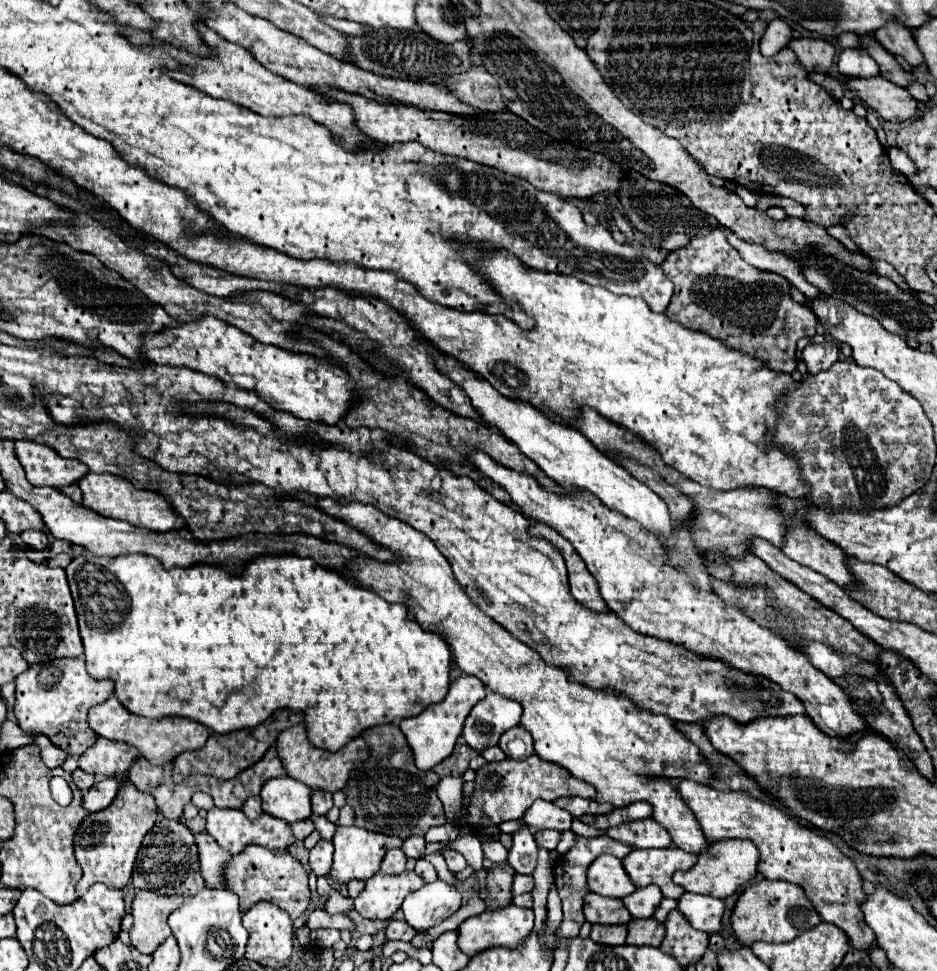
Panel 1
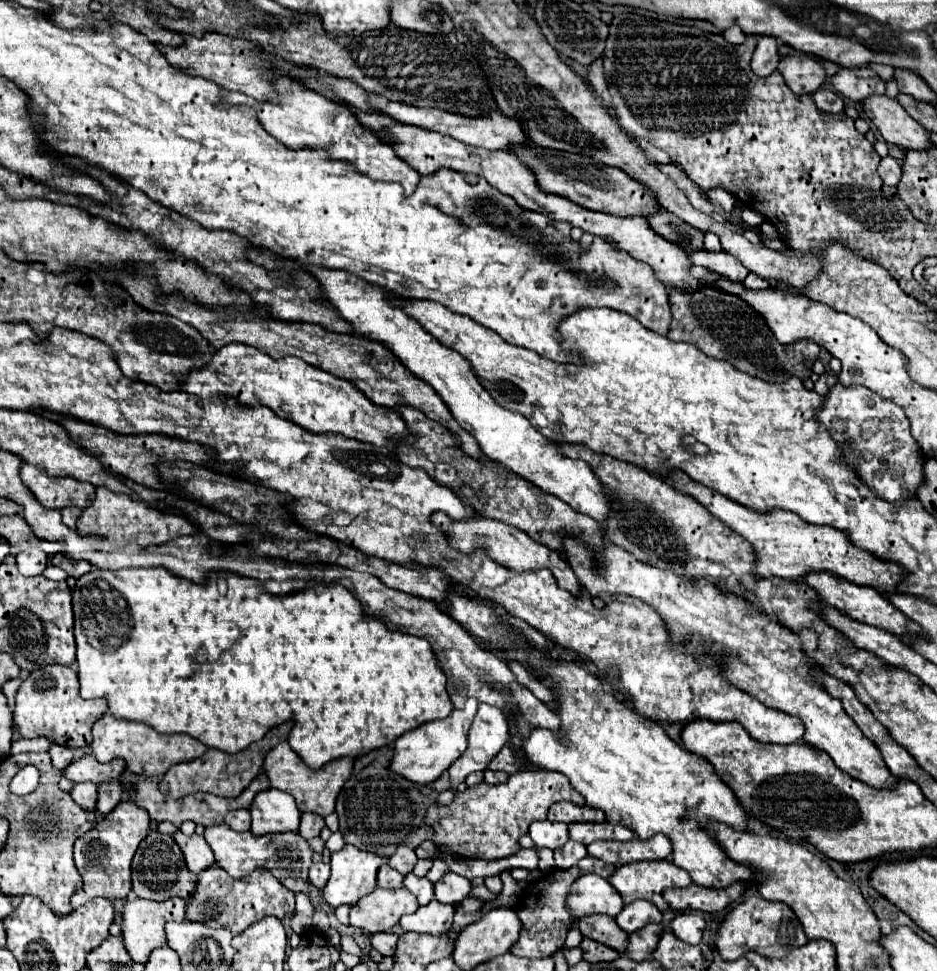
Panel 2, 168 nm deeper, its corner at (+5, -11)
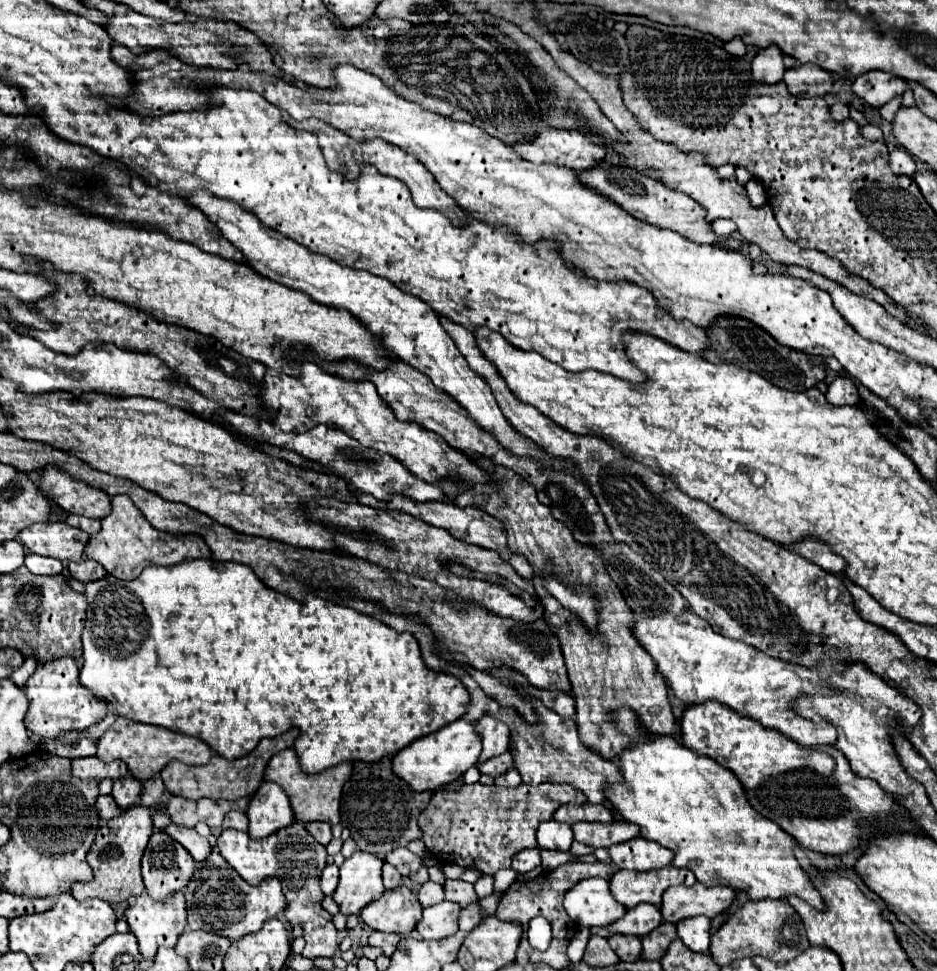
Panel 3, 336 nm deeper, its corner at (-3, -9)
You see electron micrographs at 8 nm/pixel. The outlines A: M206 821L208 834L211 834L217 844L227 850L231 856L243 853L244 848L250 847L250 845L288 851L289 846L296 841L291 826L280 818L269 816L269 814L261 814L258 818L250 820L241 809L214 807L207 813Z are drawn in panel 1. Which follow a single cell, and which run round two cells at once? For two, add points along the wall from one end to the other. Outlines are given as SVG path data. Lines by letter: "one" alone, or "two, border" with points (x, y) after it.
A: one

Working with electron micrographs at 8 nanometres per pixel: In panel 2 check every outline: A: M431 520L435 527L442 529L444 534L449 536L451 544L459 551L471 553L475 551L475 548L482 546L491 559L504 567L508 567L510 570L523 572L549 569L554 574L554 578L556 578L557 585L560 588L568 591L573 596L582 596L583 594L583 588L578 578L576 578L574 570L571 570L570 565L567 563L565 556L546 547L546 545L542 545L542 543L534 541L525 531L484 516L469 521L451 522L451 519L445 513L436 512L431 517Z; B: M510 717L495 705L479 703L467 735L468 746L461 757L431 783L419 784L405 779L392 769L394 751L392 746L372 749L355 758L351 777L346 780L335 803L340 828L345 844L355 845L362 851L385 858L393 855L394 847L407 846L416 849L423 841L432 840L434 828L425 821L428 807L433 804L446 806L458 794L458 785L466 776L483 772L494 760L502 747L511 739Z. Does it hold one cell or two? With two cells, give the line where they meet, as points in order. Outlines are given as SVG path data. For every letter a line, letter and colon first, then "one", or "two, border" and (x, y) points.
A: one
B: two, border (447, 771), (449, 786), (436, 796), (435, 803)

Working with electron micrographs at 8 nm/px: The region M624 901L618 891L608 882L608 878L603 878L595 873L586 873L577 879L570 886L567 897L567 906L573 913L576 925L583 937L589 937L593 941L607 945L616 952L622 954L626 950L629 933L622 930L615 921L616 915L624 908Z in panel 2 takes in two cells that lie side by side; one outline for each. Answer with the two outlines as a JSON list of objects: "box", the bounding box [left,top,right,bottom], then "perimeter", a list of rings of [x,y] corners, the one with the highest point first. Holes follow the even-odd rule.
[{"box":[567,873,624,921],"perimeter":[[[586,873],[570,886],[567,906],[573,913],[575,921],[585,915],[604,914],[615,918],[622,908],[624,901],[618,891],[603,878],[595,873]]]},{"box":[576,914,629,954],"perimeter":[[[604,914],[585,915],[576,925],[583,937],[607,945],[620,954],[626,950],[629,933],[618,926],[615,918]]]}]

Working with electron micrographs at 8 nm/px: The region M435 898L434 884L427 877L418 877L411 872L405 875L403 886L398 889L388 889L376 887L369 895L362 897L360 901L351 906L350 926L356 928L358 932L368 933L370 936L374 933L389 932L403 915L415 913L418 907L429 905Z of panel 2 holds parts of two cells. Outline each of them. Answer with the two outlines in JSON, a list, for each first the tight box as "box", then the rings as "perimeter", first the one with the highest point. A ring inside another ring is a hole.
[{"box":[403,872,435,905],"perimeter":[[[411,872],[405,875],[403,887],[411,892],[418,900],[419,905],[429,905],[435,898],[434,884],[427,877],[418,877]]]},{"box":[349,886,420,936],"perimeter":[[[377,886],[351,906],[349,925],[370,936],[389,932],[403,915],[415,913],[420,906],[415,896],[403,886],[398,889]]]}]

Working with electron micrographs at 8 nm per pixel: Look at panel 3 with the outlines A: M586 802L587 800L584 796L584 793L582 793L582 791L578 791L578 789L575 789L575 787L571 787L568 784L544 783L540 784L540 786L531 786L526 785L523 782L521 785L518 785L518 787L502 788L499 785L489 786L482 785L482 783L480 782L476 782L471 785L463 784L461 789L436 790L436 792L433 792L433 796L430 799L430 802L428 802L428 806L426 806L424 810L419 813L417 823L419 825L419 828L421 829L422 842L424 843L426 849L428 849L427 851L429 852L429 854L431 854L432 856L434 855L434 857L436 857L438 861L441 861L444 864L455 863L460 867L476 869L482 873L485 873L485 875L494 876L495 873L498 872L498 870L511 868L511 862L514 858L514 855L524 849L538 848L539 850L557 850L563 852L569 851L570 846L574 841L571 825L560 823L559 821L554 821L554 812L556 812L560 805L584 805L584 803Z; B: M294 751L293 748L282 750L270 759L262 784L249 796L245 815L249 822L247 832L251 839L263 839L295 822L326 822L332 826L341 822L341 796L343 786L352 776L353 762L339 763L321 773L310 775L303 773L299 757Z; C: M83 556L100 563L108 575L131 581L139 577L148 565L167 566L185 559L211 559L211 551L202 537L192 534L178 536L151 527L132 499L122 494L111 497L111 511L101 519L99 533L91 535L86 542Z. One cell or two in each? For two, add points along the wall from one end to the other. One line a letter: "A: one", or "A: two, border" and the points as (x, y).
A: two, border (552, 818), (544, 820), (535, 830), (537, 847)
B: two, border (264, 780), (269, 779), (275, 782), (285, 793), (295, 821)
C: one

